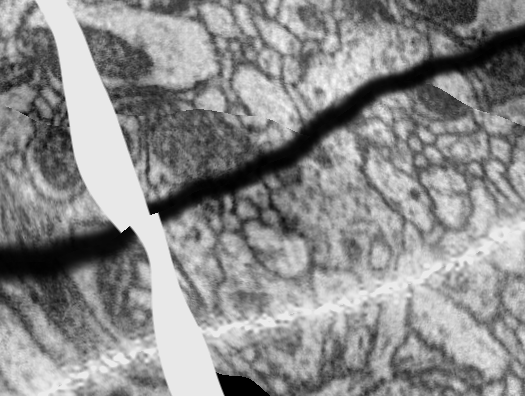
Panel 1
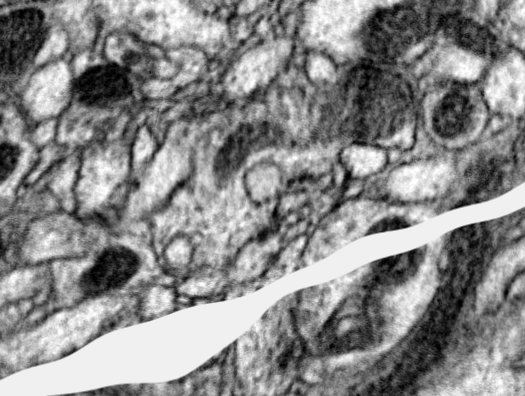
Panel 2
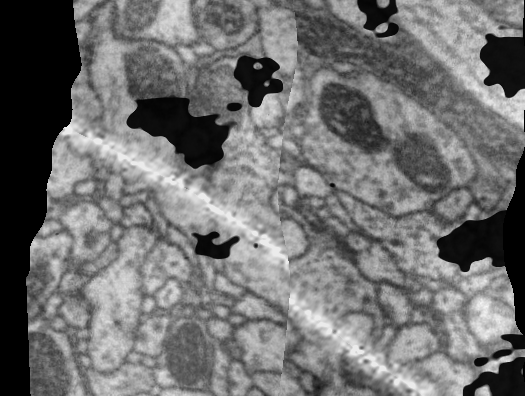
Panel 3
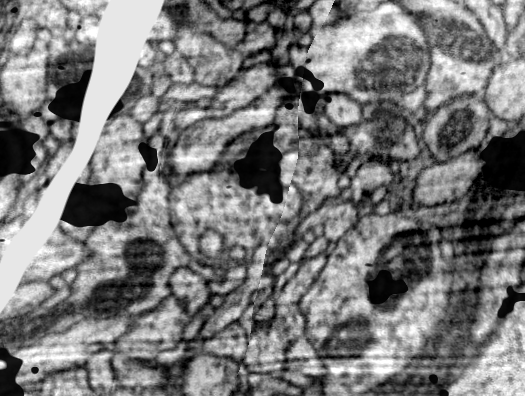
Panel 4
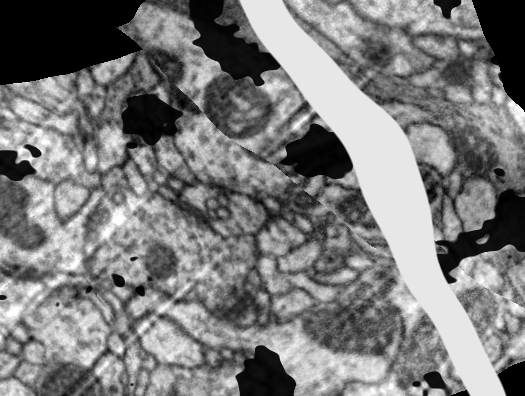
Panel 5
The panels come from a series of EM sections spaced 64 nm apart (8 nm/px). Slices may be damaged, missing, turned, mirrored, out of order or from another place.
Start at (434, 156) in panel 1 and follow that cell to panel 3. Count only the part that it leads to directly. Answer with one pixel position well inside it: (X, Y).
(221, 329)

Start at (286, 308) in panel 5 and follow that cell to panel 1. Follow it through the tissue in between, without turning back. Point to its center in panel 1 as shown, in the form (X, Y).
(211, 103)

